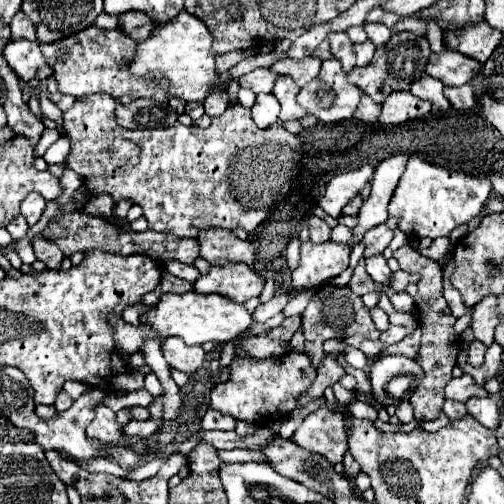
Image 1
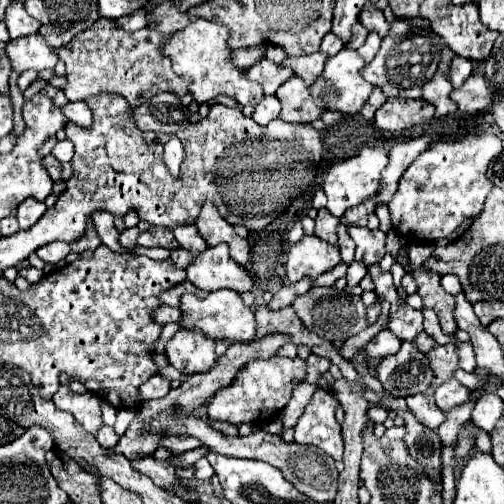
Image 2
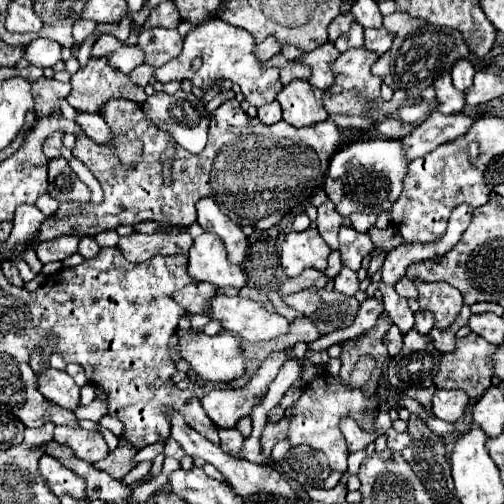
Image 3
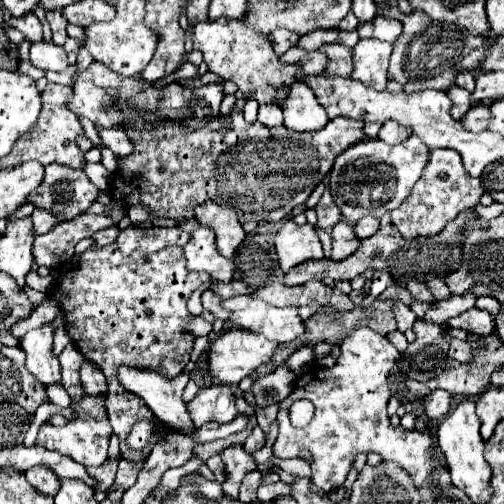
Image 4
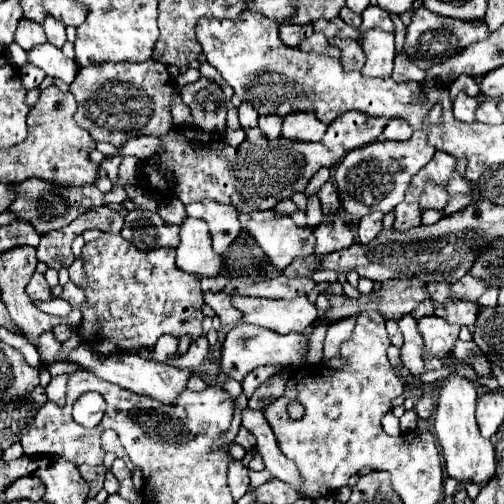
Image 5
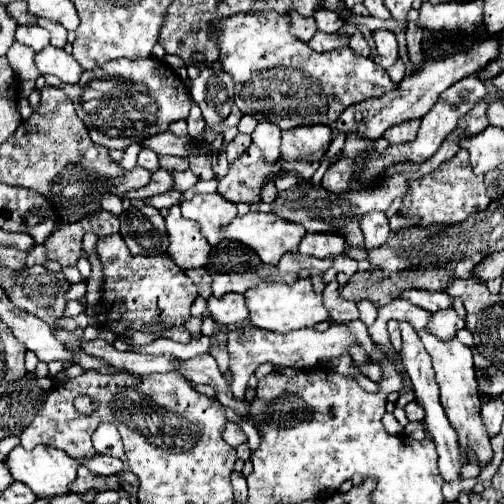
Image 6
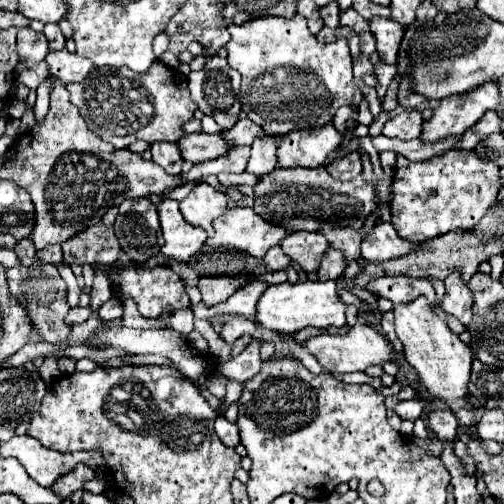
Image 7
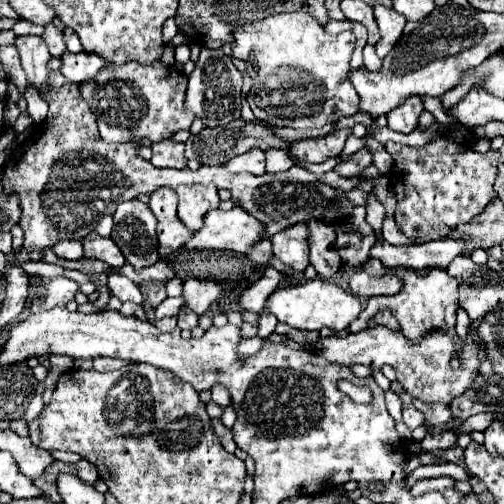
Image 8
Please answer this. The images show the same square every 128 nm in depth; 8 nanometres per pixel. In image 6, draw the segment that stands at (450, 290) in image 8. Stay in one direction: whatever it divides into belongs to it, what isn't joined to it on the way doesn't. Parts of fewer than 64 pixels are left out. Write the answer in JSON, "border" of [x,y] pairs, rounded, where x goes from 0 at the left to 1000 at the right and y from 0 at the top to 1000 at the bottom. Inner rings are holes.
{"border":[[[845,651],[829,655],[829,667],[833,667],[845,698],[857,706],[857,730],[865,738],[865,758],[869,758],[869,770],[873,770],[873,802],[877,802],[893,841],[905,849],[921,921],[929,917],[921,893],[937,889],[948,905],[948,921],[964,925],[976,913],[976,885],[972,885],[972,865],[968,865],[968,857],[956,841],[956,825],[952,825],[956,798],[952,798],[952,782],[948,782],[948,770],[944,770],[937,690],[913,683],[905,671],[873,675],[869,667],[857,667],[857,659],[849,659]]]}

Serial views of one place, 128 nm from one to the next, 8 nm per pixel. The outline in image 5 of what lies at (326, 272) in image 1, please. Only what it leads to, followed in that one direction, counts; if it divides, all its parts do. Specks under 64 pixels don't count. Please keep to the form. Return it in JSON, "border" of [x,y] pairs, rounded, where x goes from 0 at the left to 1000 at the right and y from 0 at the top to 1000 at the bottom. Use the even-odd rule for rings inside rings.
{"border":[[[556,429],[524,440],[492,437],[484,456],[500,468],[512,492],[528,504],[540,532],[563,536],[583,512],[623,500],[623,468],[615,452],[591,452],[575,429]]]}

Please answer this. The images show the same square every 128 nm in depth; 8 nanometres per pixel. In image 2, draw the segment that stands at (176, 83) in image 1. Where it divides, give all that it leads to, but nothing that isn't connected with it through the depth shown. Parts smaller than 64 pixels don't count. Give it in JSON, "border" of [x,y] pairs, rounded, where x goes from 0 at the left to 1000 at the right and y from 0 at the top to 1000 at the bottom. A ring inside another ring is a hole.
{"border":[[[405,36],[377,40],[377,52],[341,67],[337,83],[321,95],[329,111],[341,119],[341,139],[373,163],[373,179],[385,187],[393,206],[417,202],[433,187],[452,187],[472,198],[472,206],[504,214],[524,194],[524,179],[516,167],[492,159],[488,143],[460,123],[460,95],[452,91],[456,63],[444,48],[429,48]]]}

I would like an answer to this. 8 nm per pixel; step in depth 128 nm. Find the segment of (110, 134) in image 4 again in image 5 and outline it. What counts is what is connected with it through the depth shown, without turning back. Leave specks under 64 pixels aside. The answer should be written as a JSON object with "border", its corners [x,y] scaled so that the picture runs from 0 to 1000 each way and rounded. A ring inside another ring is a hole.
{"border":[[[310,270],[262,274],[234,302],[238,302],[238,310],[274,310],[274,313],[290,317],[294,310],[306,310],[310,302],[317,302],[317,274],[310,274]]]}

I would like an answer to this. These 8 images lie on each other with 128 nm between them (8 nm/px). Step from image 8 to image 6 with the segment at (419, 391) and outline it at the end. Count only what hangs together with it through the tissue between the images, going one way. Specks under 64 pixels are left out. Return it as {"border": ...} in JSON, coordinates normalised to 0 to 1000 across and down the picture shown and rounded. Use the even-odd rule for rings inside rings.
{"border":[[[476,639],[460,647],[452,659],[452,698],[456,698],[456,734],[460,734],[460,778],[472,786],[476,798],[484,798],[484,766],[492,758],[492,746],[524,718],[540,718],[544,726],[591,726],[611,730],[627,726],[639,714],[667,714],[679,702],[690,702],[710,683],[706,667],[687,643],[659,643],[647,659],[627,659],[623,651],[603,651],[587,659],[548,663],[536,655],[516,655],[500,643]]]}

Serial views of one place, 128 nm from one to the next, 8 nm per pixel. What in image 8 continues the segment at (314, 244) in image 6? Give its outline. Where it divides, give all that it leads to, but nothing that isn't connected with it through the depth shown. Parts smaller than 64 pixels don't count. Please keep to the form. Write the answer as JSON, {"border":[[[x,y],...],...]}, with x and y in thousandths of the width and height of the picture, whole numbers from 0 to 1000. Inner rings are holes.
{"border":[[[583,444],[540,468],[540,500],[563,520],[567,532],[583,540],[603,540],[611,520],[611,460],[603,444]]]}

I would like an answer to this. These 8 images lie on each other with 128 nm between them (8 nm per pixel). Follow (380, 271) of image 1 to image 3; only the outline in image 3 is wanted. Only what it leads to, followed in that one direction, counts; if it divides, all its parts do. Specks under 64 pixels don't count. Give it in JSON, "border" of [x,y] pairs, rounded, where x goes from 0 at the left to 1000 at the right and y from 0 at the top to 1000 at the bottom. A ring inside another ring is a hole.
{"border":[[[758,560],[736,562],[726,575],[728,591],[740,589],[744,577],[758,579],[758,595],[762,595],[762,615],[770,619],[770,627],[778,631],[778,639],[798,655],[798,663],[806,663],[810,655],[817,655],[821,647],[821,619],[810,607],[810,595],[790,587],[782,571],[762,567]]]}

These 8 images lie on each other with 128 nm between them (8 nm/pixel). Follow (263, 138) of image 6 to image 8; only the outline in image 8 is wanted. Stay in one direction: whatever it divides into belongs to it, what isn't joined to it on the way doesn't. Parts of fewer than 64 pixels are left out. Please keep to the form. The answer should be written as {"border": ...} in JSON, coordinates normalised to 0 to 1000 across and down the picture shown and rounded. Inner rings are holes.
{"border":[[[500,294],[496,302],[460,313],[452,325],[444,325],[452,333],[452,341],[460,345],[476,345],[476,341],[492,341],[504,349],[524,345],[524,302],[512,294]]]}

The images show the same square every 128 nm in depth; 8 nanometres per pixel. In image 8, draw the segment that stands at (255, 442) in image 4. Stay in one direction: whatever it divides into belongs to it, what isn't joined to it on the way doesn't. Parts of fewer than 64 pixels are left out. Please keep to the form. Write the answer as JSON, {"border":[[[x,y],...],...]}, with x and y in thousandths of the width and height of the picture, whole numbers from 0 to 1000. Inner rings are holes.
{"border":[[[437,833],[425,837],[425,857],[429,857],[429,865],[433,865],[437,877],[440,877],[440,885],[444,885],[452,897],[464,897],[464,893],[468,893],[468,881],[464,881],[464,873],[460,873],[460,857],[456,857],[448,845],[440,845]]]}

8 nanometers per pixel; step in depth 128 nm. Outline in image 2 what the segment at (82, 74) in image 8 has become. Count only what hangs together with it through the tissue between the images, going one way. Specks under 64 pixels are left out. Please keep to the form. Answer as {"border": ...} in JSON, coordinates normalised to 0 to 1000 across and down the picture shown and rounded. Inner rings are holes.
{"border":[[[63,67],[52,75],[20,79],[12,87],[16,115],[24,119],[24,135],[32,143],[48,139],[87,139],[87,135],[107,135],[115,123],[111,103],[91,87],[87,71]]]}

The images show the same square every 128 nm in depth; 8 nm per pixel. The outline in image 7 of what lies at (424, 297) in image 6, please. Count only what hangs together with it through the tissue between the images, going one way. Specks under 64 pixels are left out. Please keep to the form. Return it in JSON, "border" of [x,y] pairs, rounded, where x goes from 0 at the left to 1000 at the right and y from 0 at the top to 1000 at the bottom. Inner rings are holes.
{"border":[[[754,548],[754,552],[738,552],[726,563],[726,575],[750,591],[778,595],[782,603],[813,599],[833,583],[849,587],[849,595],[857,595],[857,599],[869,599],[857,563],[841,552],[817,556],[813,548]]]}

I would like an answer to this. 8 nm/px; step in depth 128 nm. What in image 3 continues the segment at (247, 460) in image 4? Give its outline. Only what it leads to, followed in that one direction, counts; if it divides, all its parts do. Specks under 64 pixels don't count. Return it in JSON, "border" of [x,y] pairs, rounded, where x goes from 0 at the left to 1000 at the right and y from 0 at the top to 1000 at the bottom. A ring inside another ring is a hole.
{"border":[[[437,853],[437,889],[464,909],[476,905],[476,889],[484,881],[484,865],[472,853]]]}

